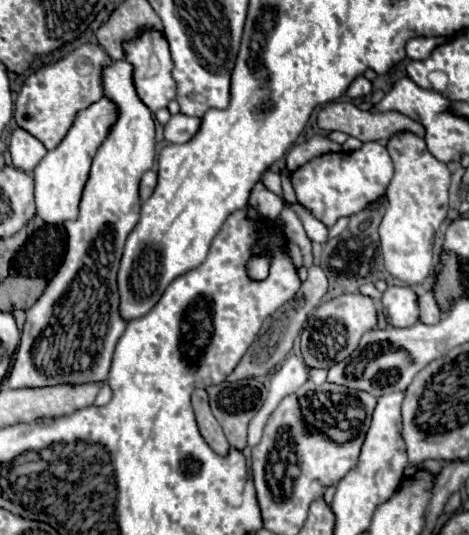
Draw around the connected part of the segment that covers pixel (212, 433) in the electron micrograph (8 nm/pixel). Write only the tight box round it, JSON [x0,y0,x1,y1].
[192,390,230,456]

